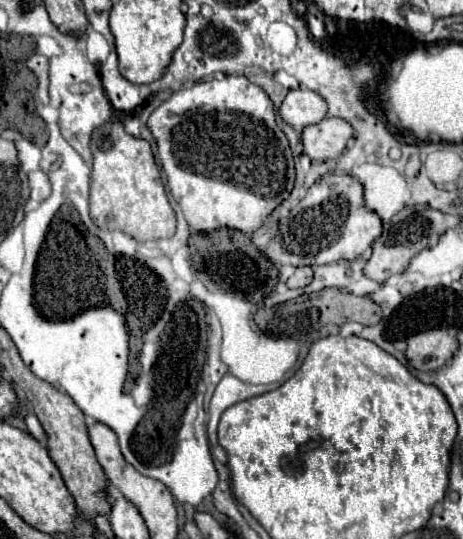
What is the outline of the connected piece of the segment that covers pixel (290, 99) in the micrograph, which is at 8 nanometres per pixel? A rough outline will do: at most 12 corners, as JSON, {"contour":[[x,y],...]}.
{"contour":[[310,89],[284,97],[280,117],[296,131],[326,117],[326,101]]}

